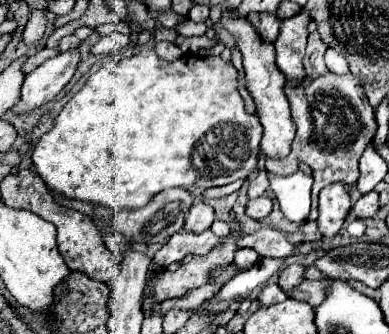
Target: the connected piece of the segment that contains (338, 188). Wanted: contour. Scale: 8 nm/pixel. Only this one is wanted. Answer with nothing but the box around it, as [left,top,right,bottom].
[319,182,351,236]

